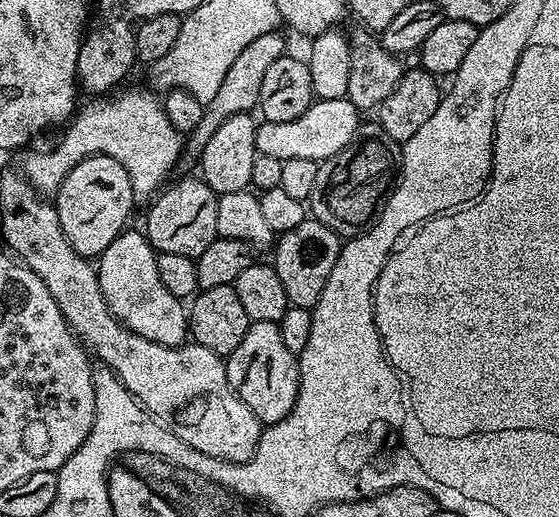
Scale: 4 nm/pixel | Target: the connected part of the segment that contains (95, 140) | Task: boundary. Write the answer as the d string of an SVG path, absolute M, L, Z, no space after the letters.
M152 89L120 90L90 97L90 102L76 111L75 117L68 123L70 126L65 139L54 150L40 154L39 151L30 149L25 152L30 154L20 155L20 173L28 177L38 194L56 195L71 168L78 166L85 158L92 158L94 154L114 158L128 172L129 179L133 182L134 203L146 203L158 191L162 185L161 180L180 160L181 150L183 154L182 135L171 128L171 120L167 120L162 99Z

